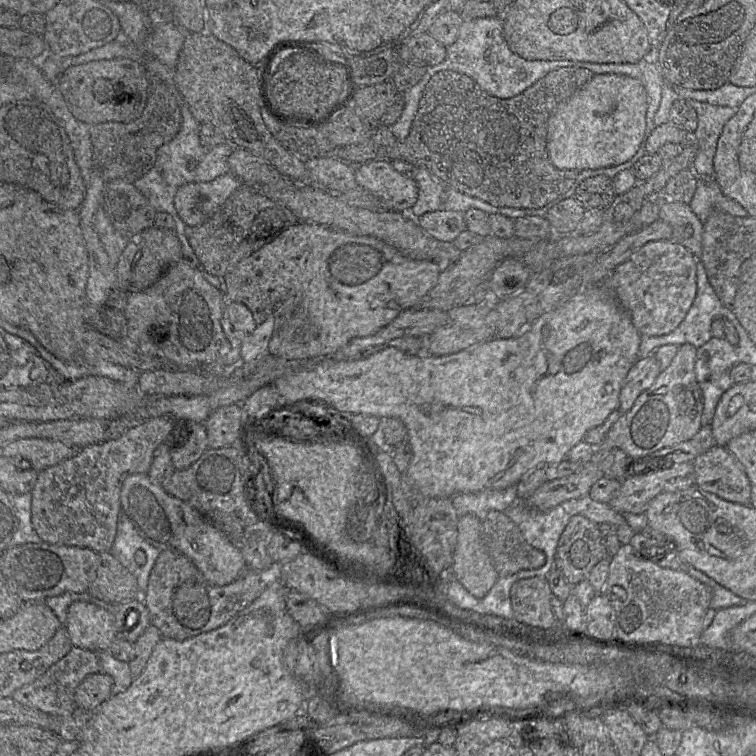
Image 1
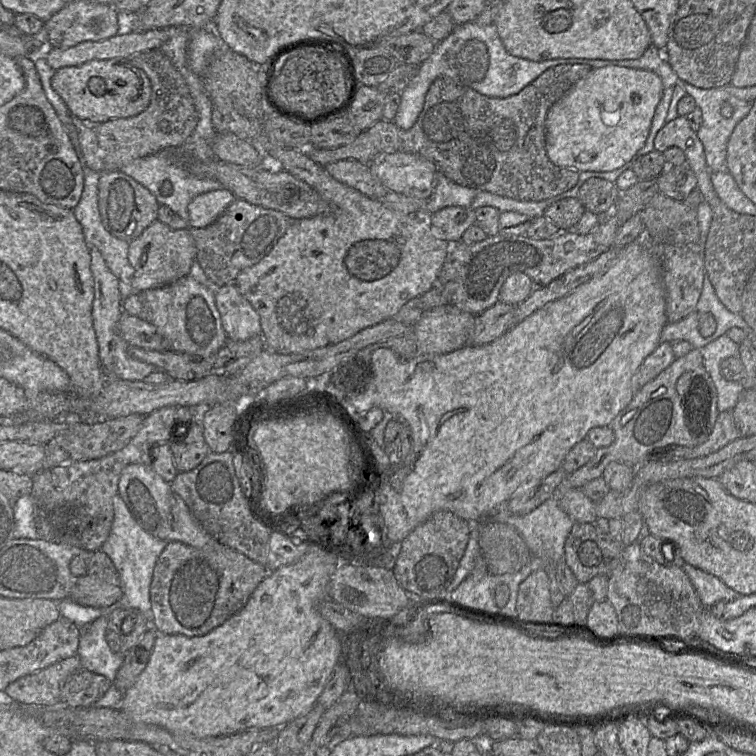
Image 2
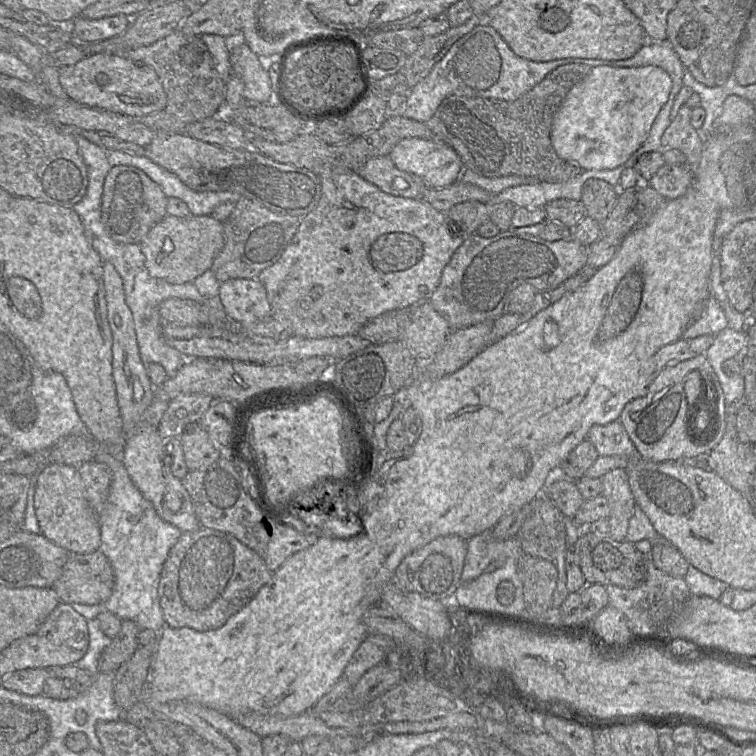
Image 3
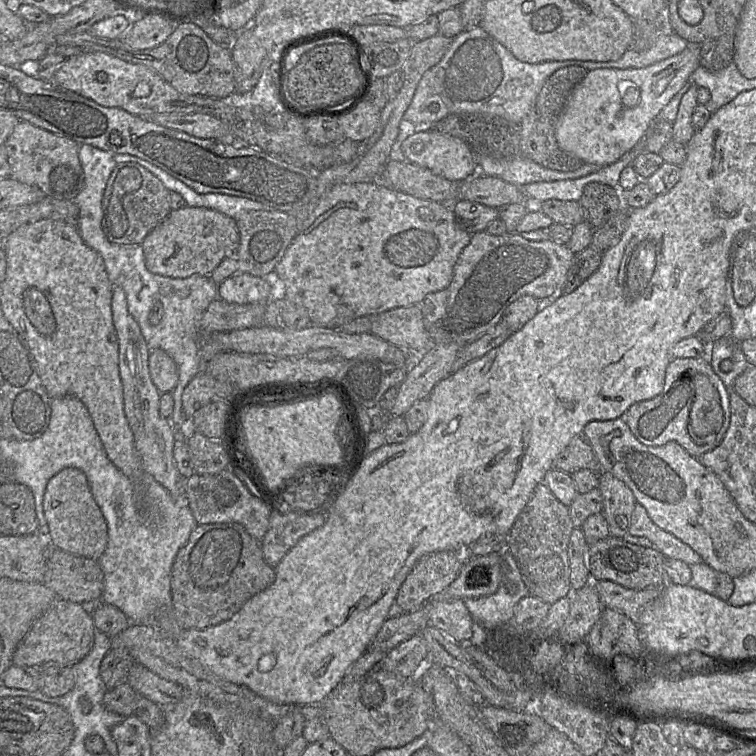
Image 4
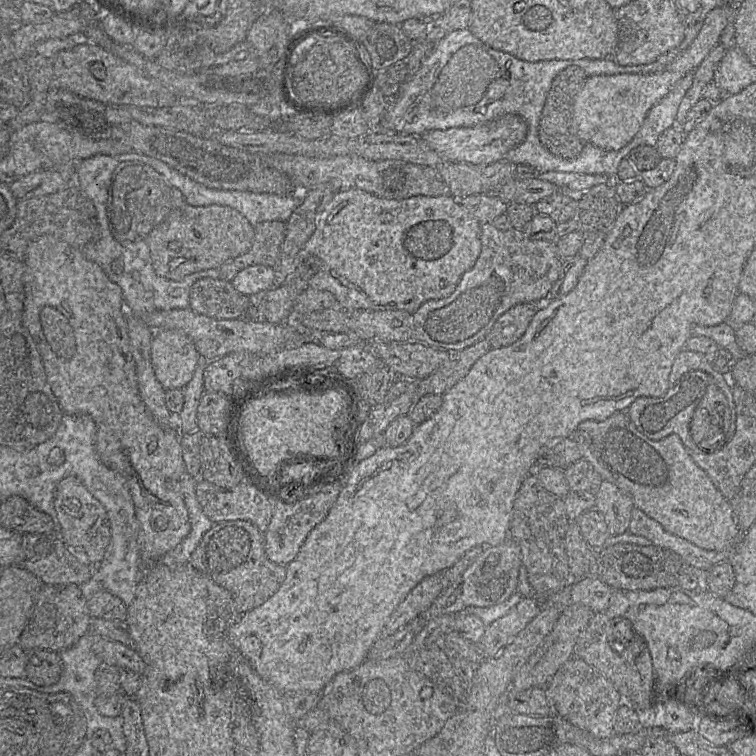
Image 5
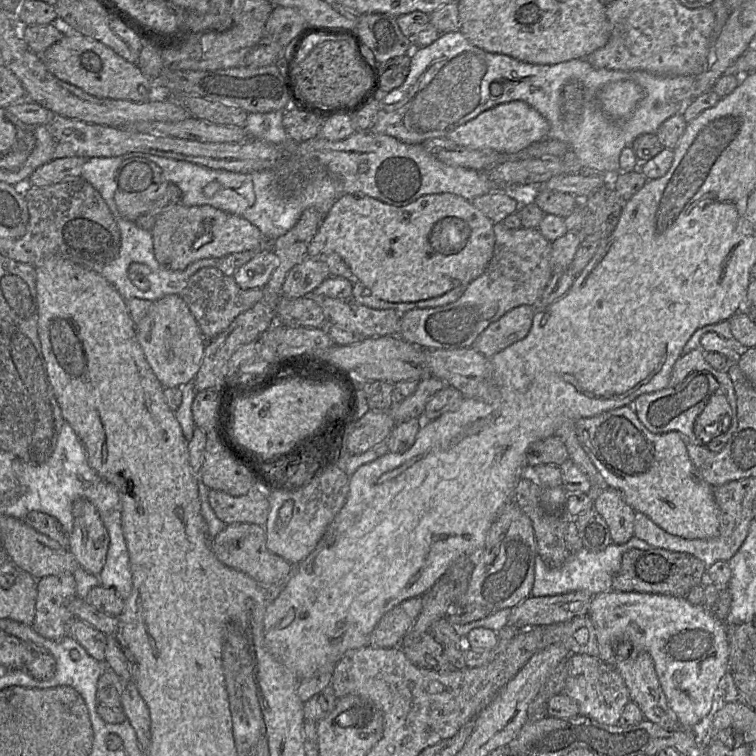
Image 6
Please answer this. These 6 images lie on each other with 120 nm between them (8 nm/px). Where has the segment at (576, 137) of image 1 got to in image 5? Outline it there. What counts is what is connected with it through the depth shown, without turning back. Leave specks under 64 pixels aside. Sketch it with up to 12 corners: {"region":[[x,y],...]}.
{"region":[[734,5],[711,10],[662,72],[588,77],[574,101],[579,138],[626,146],[650,109],[695,71]]}

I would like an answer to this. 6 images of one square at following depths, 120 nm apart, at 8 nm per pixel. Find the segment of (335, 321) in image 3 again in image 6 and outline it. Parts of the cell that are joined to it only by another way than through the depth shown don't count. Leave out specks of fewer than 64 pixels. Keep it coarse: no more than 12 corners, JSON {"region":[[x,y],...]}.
{"region":[[360,192],[307,256],[351,300],[403,315],[456,301],[493,222],[451,193],[405,206]]}

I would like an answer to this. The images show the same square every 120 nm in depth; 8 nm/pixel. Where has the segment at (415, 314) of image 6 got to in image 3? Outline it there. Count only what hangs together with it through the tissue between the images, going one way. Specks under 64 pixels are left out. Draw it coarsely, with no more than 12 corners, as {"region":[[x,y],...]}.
{"region":[[473,233],[429,298],[452,330],[503,313],[522,283],[548,291],[588,246]]}

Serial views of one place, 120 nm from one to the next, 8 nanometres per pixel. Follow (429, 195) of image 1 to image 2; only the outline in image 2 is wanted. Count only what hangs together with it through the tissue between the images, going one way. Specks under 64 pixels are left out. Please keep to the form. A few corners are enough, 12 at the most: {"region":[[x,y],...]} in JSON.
{"region":[[437,173],[423,211],[468,208],[478,192]]}

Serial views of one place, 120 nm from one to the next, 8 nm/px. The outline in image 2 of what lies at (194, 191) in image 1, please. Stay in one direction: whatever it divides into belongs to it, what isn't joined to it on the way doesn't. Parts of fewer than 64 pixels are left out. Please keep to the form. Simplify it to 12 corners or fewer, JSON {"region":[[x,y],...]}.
{"region":[[224,187],[188,205],[189,228],[212,224],[235,198]]}

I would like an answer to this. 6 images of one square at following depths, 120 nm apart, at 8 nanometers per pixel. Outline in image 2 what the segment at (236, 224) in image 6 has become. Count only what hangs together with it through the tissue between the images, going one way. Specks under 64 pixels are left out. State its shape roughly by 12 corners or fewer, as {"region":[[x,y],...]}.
{"region":[[156,219],[129,243],[132,286],[145,291],[188,276],[190,228]]}

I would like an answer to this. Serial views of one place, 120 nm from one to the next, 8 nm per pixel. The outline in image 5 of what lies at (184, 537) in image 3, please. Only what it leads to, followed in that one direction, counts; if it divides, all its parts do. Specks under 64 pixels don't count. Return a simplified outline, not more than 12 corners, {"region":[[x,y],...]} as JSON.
{"region":[[244,520],[213,524],[189,563],[239,614],[278,590],[286,566]]}

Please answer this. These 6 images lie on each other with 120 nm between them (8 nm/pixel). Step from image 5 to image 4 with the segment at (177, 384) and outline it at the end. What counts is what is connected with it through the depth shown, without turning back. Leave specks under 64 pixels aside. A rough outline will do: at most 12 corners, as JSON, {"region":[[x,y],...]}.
{"region":[[149,350],[149,372],[160,393],[172,392],[179,379],[173,358]]}

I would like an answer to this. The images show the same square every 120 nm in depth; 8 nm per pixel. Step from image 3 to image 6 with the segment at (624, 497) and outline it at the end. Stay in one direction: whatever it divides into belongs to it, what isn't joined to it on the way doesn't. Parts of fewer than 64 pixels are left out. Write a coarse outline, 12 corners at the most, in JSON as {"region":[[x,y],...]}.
{"region":[[604,487],[592,507],[613,543],[634,537],[635,511],[619,491]]}

